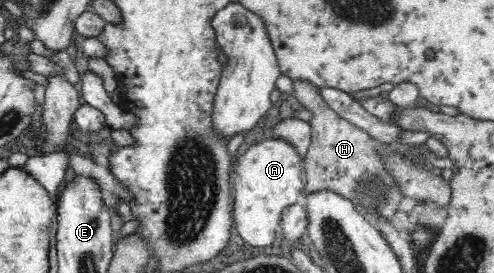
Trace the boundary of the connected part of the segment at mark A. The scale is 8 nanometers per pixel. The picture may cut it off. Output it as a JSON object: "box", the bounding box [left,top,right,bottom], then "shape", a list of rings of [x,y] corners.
{"box":[233,136,306,247],"shape":[[[280,136],[268,137],[262,143],[253,144],[250,147],[243,148],[235,158],[233,171],[234,175],[234,197],[233,214],[235,227],[239,235],[244,239],[247,245],[252,247],[266,247],[270,243],[280,243],[279,227],[281,225],[281,215],[290,205],[298,203],[298,197],[305,193],[304,181],[302,177],[306,175],[302,156],[296,150],[292,142]]]}

